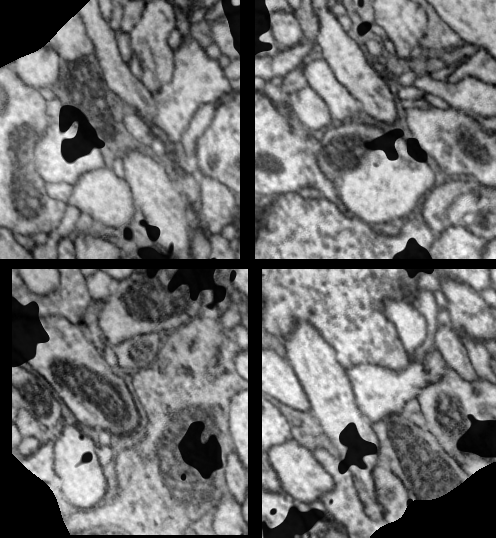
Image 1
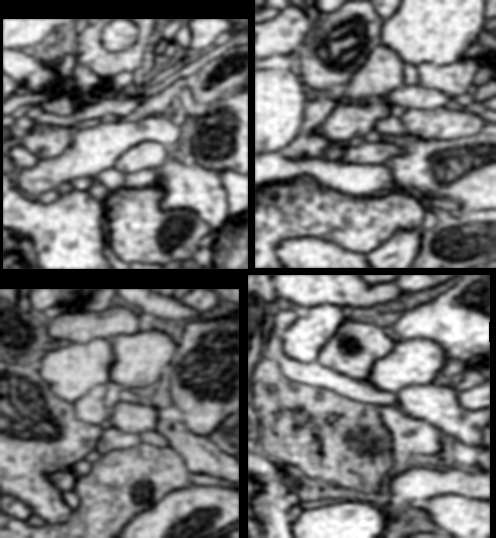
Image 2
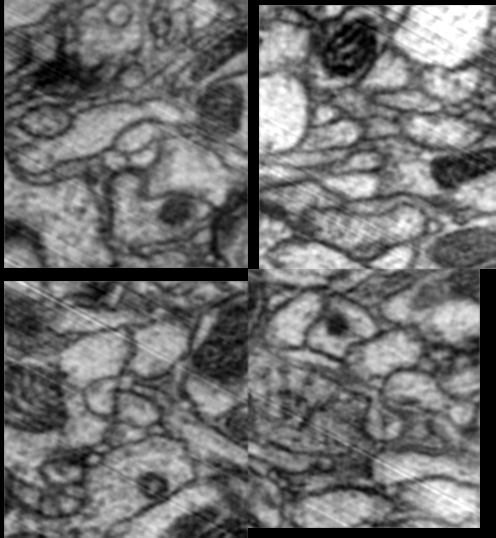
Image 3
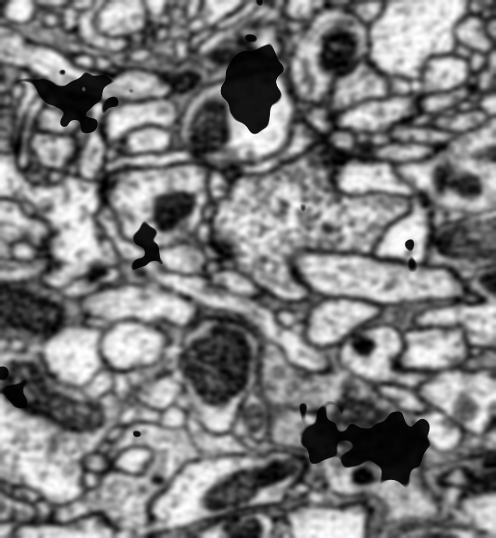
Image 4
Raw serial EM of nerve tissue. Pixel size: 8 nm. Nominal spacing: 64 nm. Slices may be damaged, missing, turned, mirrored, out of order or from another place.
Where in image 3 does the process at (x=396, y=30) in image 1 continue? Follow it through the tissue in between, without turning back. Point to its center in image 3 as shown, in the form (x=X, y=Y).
(x=118, y=15)

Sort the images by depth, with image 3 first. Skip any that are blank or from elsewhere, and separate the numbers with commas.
3, 2, 4, 1

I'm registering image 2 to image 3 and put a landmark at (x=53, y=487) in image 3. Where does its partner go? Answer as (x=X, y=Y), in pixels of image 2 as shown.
(x=41, y=495)

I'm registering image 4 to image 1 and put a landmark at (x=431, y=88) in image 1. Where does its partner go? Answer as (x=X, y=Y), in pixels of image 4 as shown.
(x=199, y=29)

